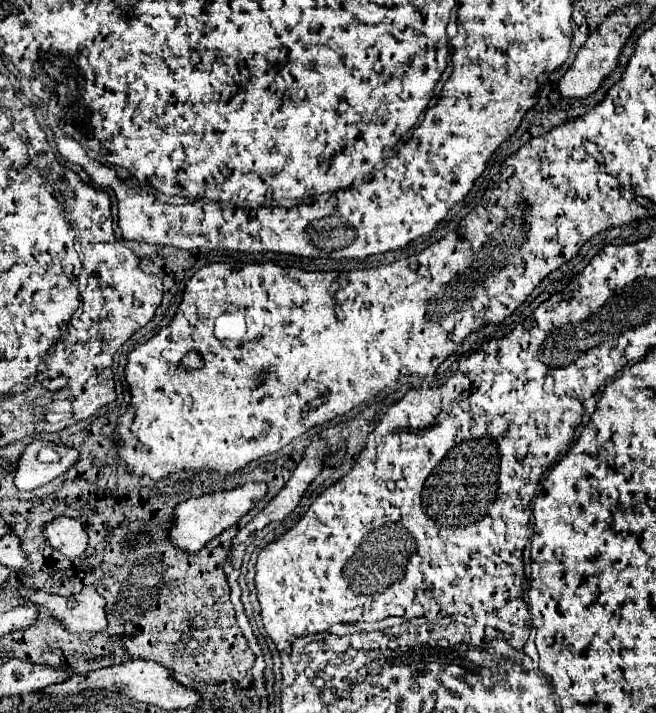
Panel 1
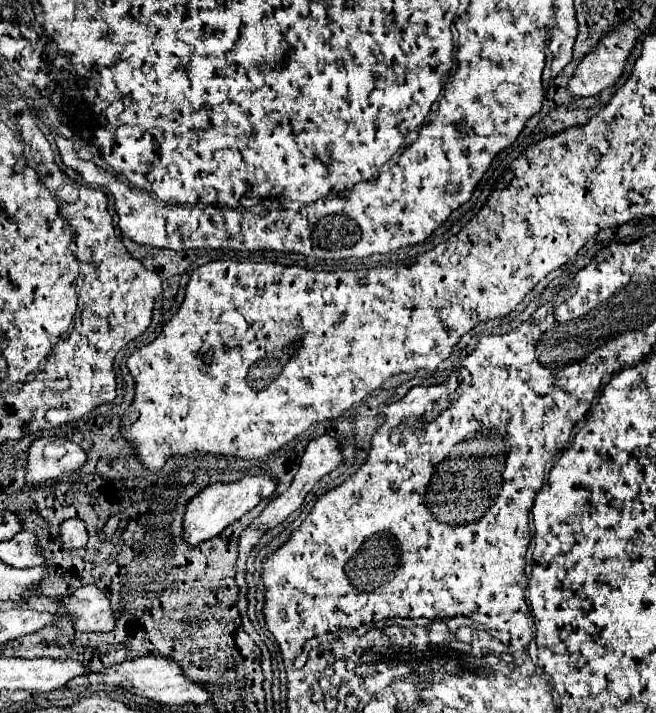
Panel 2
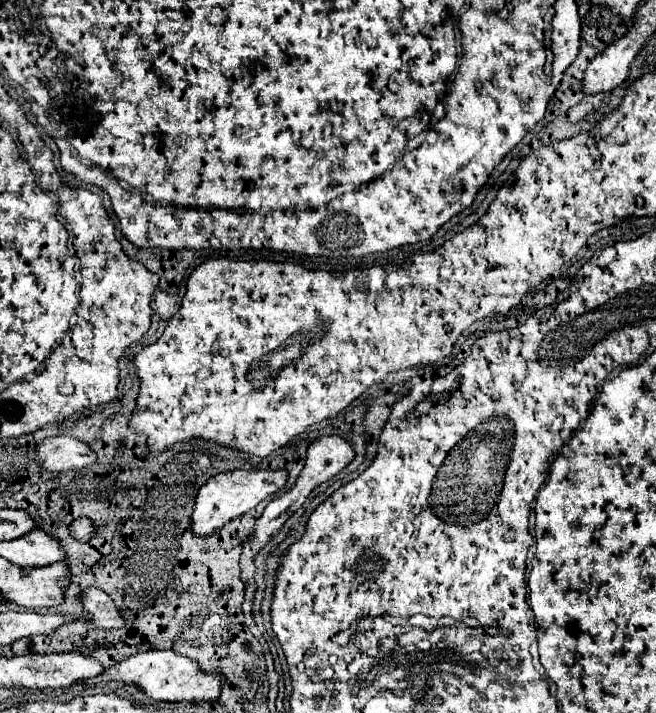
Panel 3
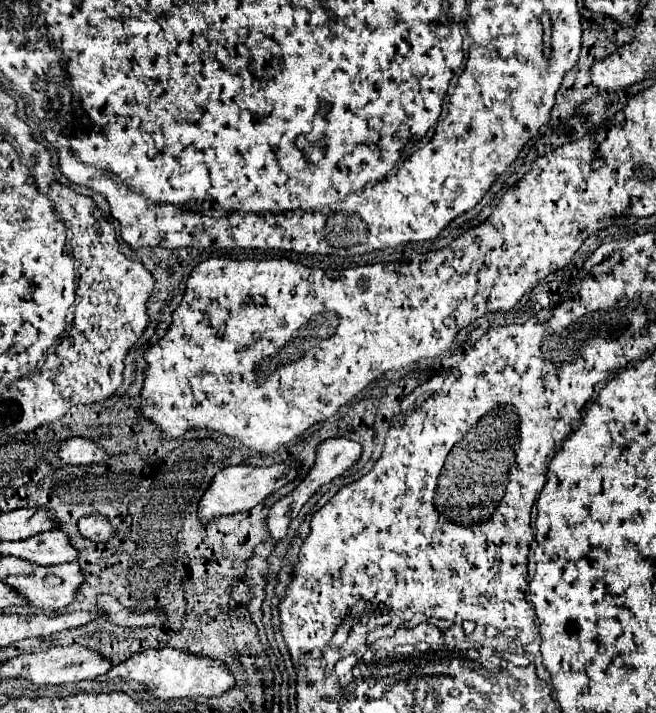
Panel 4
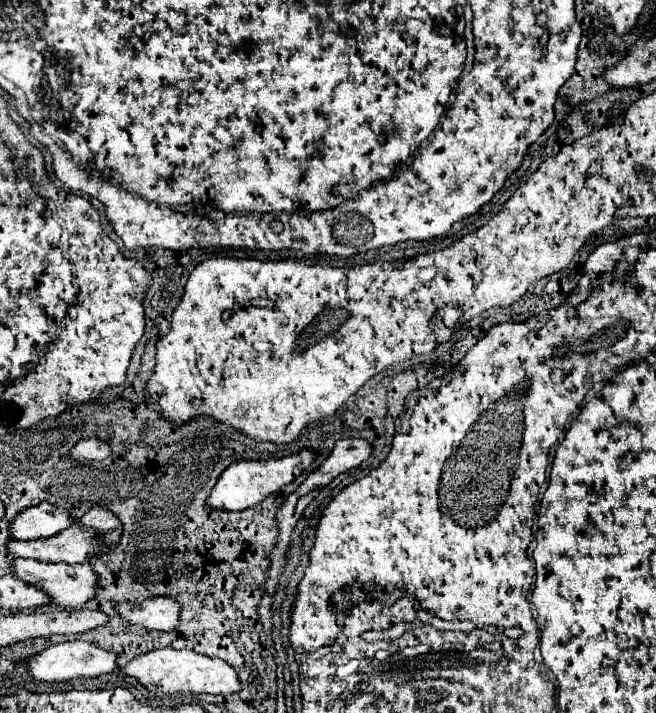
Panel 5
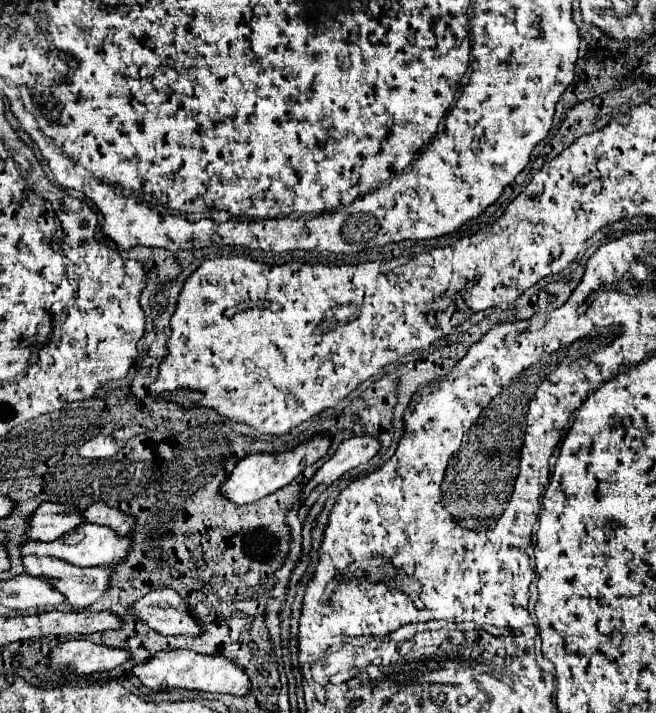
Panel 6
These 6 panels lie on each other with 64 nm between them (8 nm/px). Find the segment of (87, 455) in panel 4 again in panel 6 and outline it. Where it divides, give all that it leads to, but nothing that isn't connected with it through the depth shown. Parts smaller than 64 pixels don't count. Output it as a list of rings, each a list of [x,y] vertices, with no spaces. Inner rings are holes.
[[[96,436],[78,448],[78,456],[82,456],[82,458],[110,458],[118,450],[120,450],[120,446],[112,436]]]

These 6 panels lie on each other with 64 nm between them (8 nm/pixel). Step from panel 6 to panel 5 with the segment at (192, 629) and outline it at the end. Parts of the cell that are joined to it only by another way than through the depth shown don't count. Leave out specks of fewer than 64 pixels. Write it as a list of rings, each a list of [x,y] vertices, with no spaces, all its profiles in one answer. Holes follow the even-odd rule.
[[[160,596],[140,604],[114,604],[114,610],[128,624],[138,624],[146,630],[174,630],[180,620],[180,606],[172,598]]]

